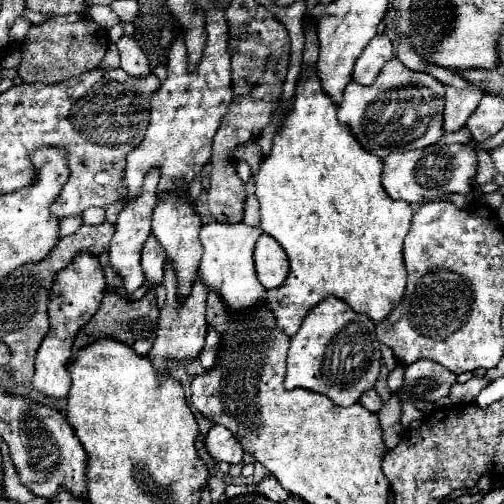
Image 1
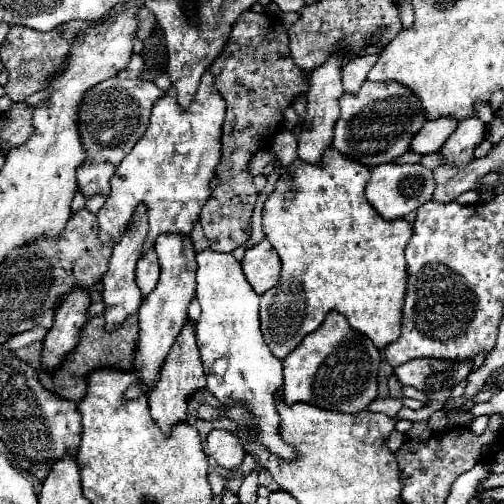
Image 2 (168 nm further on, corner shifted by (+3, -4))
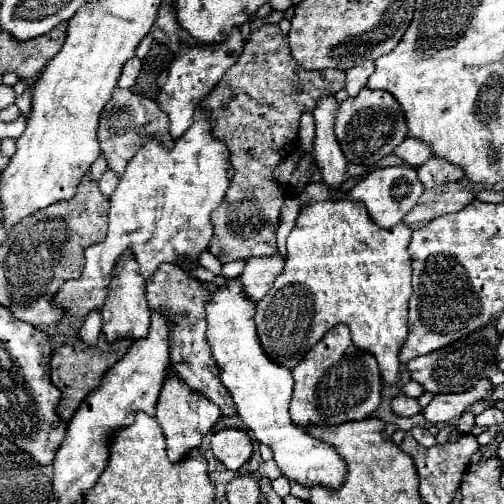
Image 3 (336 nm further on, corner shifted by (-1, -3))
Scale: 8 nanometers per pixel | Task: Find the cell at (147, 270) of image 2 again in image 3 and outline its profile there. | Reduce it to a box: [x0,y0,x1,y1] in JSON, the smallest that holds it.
[147,264,237,418]

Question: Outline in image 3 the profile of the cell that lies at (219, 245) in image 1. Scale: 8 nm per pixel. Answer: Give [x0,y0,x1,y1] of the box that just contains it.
[206,280,347,490]

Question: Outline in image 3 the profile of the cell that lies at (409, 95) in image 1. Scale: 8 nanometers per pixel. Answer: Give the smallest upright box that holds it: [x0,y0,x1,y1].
[335,88,407,166]

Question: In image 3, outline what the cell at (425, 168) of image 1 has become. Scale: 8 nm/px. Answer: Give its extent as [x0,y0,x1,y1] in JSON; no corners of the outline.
[347,166,423,228]

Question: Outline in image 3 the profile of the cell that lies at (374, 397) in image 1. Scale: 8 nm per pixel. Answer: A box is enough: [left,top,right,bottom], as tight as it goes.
[393,394,421,416]

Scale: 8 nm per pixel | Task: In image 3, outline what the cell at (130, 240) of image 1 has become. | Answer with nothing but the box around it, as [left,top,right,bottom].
[101,250,151,342]

